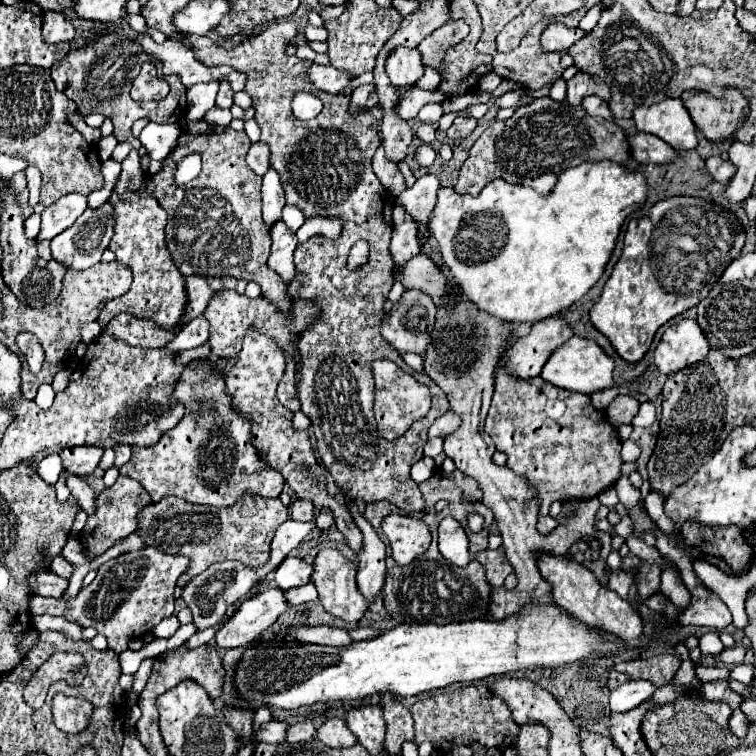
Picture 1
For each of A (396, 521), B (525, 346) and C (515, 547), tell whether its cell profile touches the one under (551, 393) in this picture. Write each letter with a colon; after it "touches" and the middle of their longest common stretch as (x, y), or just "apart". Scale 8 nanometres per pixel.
A: apart
B: touches (515, 377)
C: touches (489, 408)

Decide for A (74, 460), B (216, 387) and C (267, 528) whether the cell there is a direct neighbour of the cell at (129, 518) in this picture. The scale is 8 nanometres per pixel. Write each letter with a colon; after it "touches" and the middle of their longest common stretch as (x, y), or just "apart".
A: apart
B: touches (140, 485)
C: touches (138, 516)

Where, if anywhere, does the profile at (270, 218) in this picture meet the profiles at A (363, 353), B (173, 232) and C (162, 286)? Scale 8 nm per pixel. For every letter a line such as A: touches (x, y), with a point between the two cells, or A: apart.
A: touches (280, 183)
B: touches (261, 205)
C: apart

